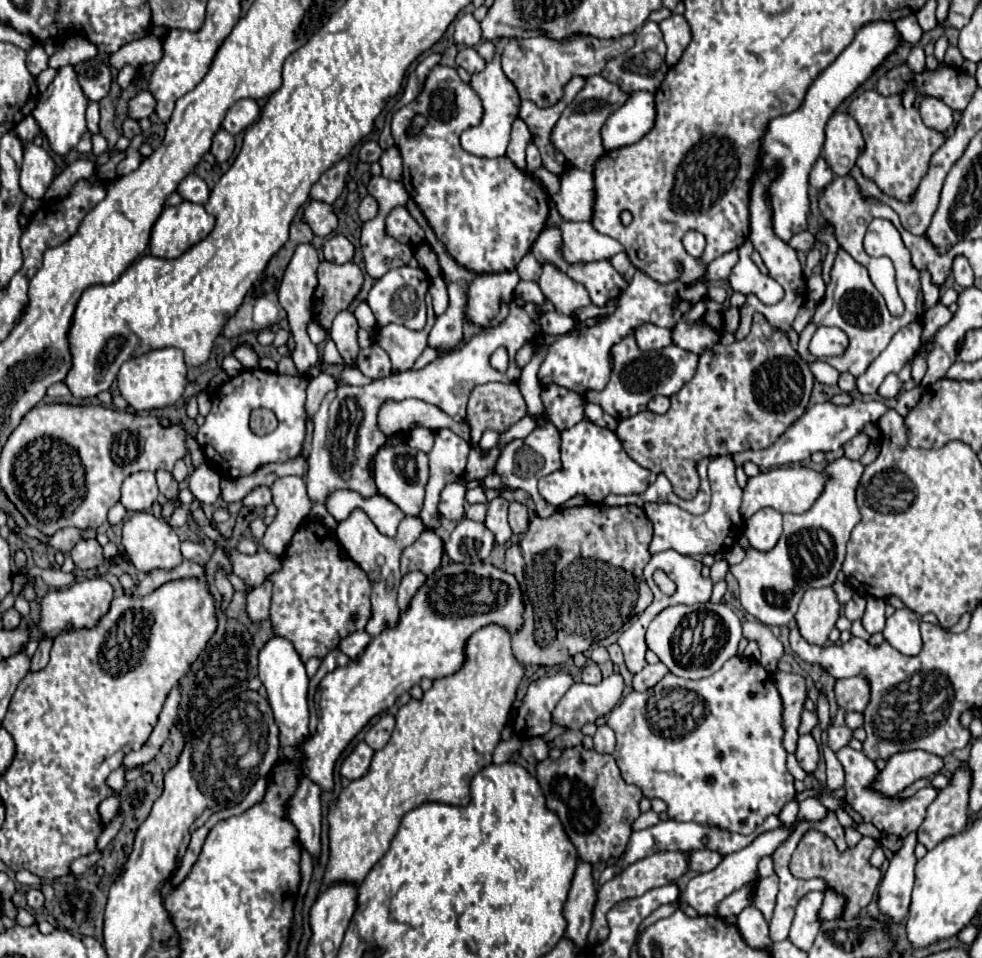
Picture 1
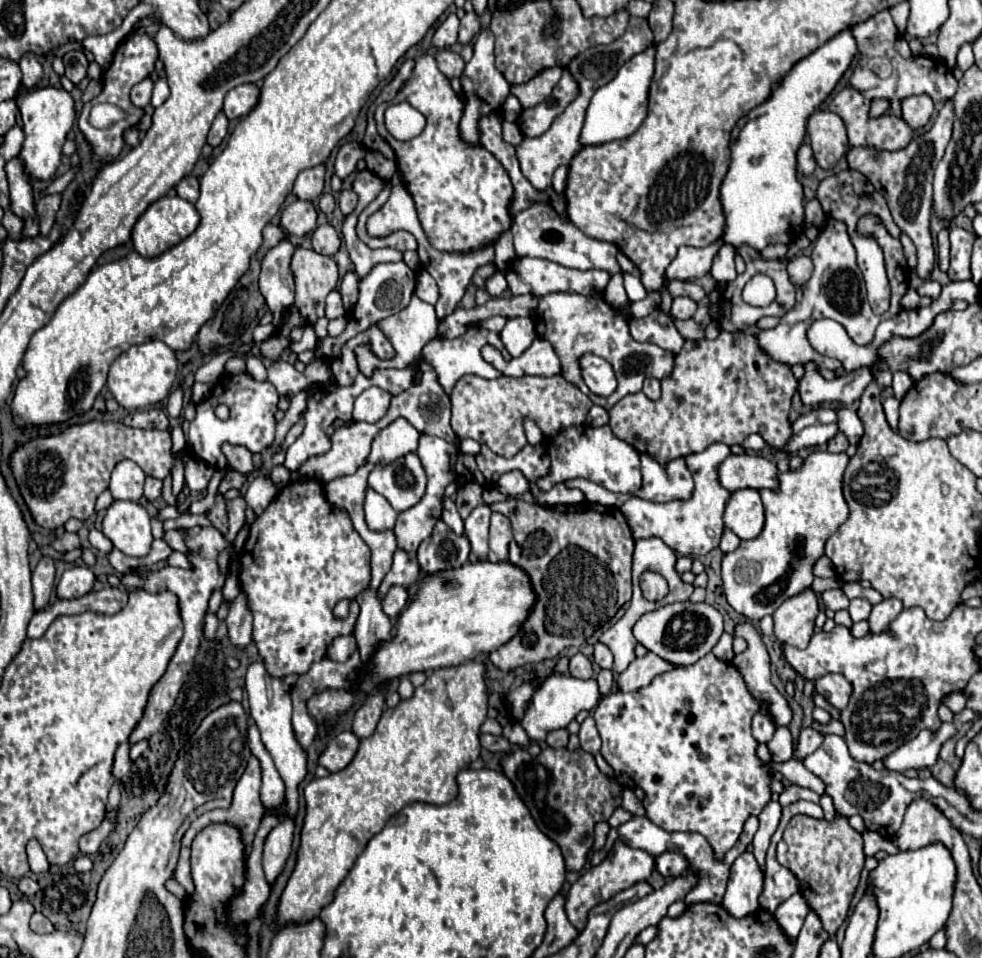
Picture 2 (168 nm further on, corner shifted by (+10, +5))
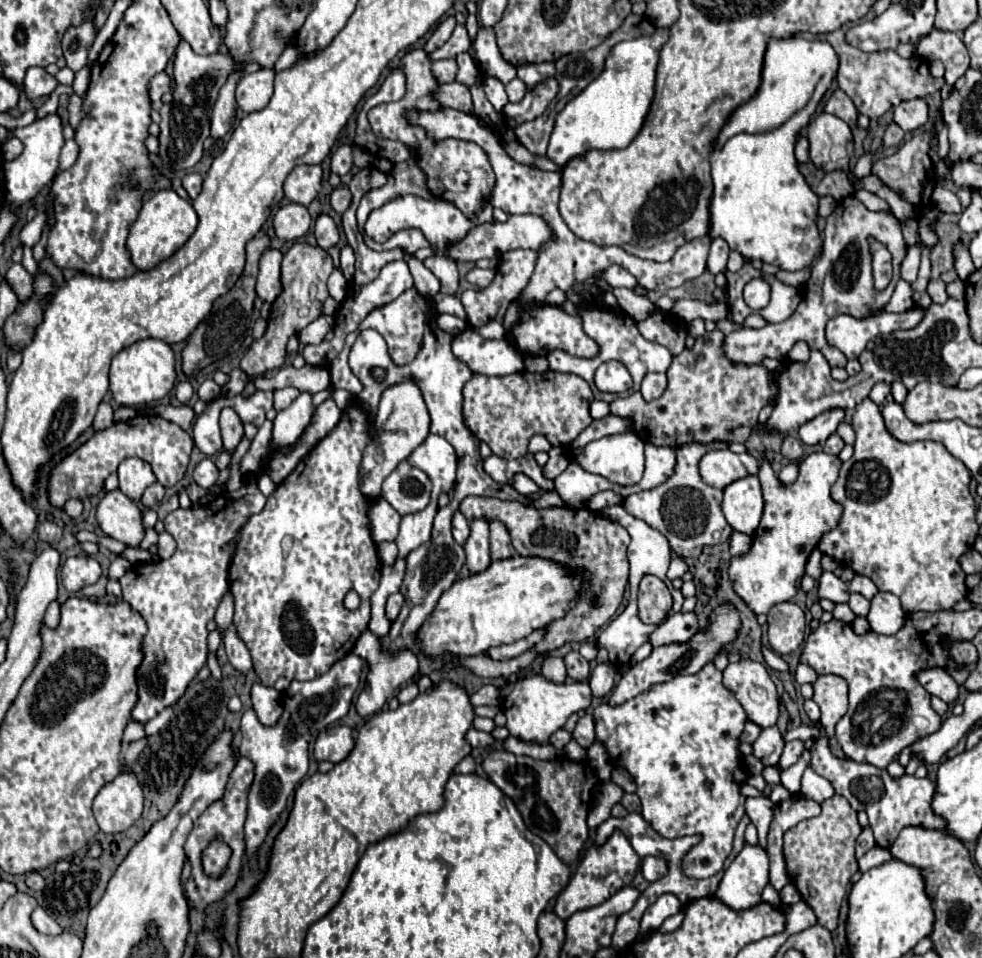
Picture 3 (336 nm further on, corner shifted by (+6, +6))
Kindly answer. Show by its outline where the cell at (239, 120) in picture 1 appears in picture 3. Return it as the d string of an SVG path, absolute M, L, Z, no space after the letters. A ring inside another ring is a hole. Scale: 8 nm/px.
M258 69L254 73L246 73L236 87L236 103L244 113L260 111L268 105L272 97L274 69Z

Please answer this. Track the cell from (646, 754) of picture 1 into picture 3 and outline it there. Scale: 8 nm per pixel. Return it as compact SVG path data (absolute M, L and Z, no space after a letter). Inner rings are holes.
M708 663L696 675L678 675L672 681L652 685L624 705L610 707L608 703L602 703L594 711L594 719L596 737L606 745L608 757L620 759L620 765L634 777L638 785L636 793L642 801L642 817L648 825L666 839L702 835L702 851L698 859L682 863L682 873L692 879L716 875L732 851L734 829L740 817L744 817L746 801L740 797L740 785L746 781L746 773L738 755L738 735L744 729L746 713L736 697L722 685L722 673Z

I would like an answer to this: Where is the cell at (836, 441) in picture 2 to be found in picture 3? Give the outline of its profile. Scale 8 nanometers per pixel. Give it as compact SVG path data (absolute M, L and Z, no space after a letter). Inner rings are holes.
M834 433L834 435L830 435L828 439L826 439L826 443L824 443L824 451L826 453L830 453L830 455L838 455L840 451L842 451L842 447L844 447L844 441Z

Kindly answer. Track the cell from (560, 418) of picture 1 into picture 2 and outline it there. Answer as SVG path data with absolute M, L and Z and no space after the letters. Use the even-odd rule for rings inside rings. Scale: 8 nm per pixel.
M560 374L556 376L522 376L508 378L500 376L496 380L486 380L480 376L462 376L452 394L452 430L456 436L474 438L488 444L488 448L504 458L514 456L524 446L522 422L526 416L534 418L546 438L554 438L558 432L584 424L592 408L588 396L584 396L576 386L568 384Z

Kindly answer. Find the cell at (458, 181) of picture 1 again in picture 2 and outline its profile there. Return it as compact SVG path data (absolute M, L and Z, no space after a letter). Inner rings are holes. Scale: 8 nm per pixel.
M430 54L416 58L412 78L402 86L398 96L376 108L378 134L394 150L402 184L412 194L420 224L436 250L478 250L486 242L498 242L512 226L510 198L514 196L514 188L510 176L486 148L468 148L460 140L458 122L462 110L462 98L452 90L450 80L438 70ZM398 102L410 102L426 118L424 132L408 142L398 142L384 128L384 110Z

